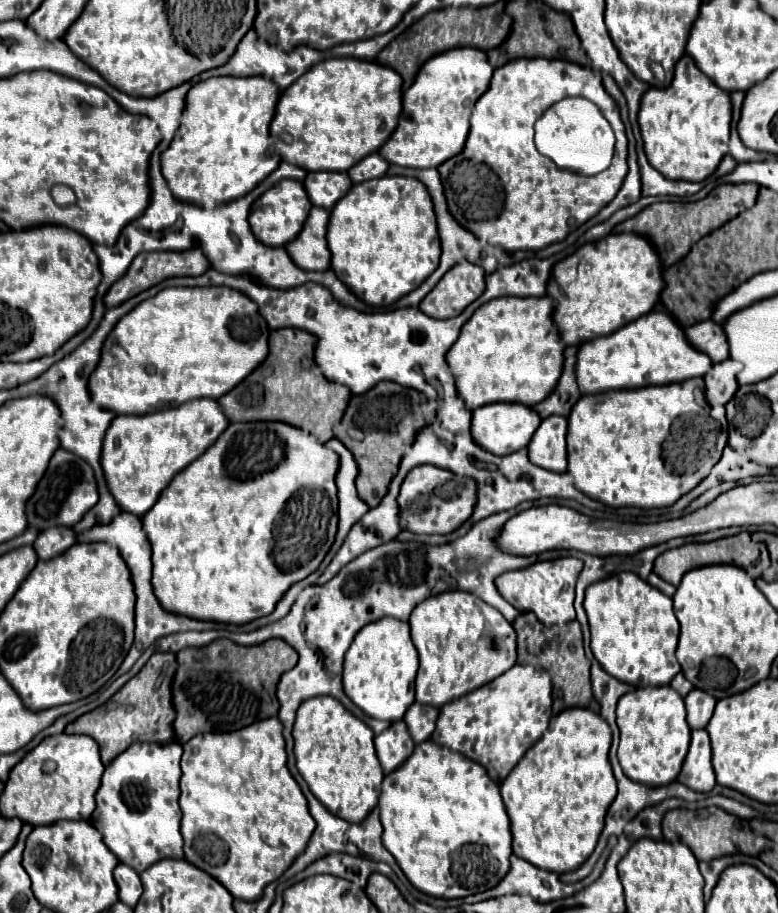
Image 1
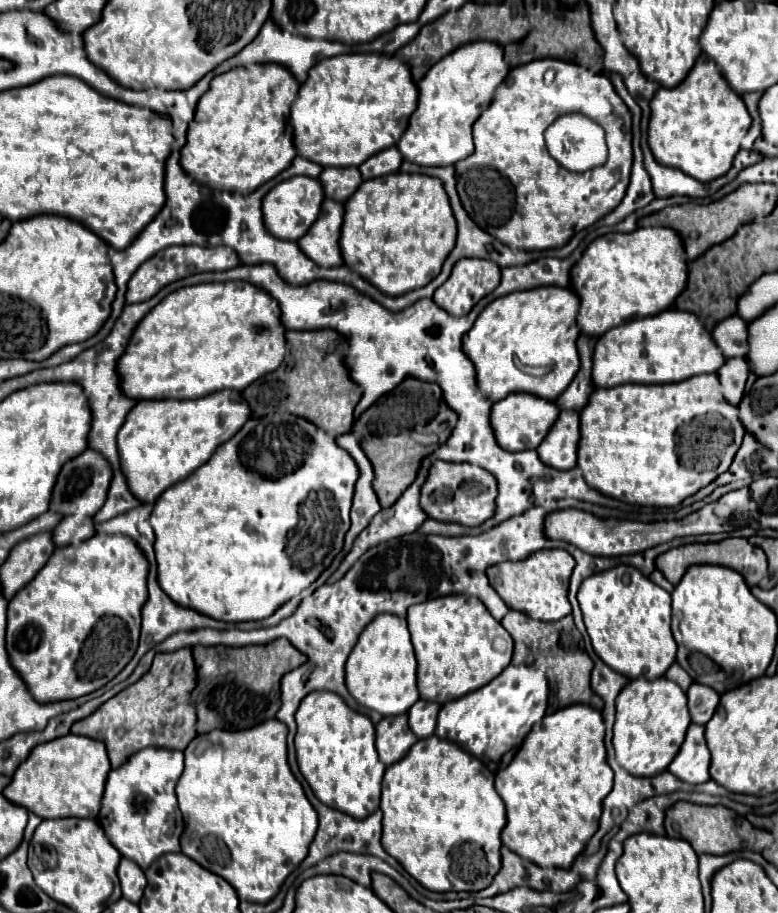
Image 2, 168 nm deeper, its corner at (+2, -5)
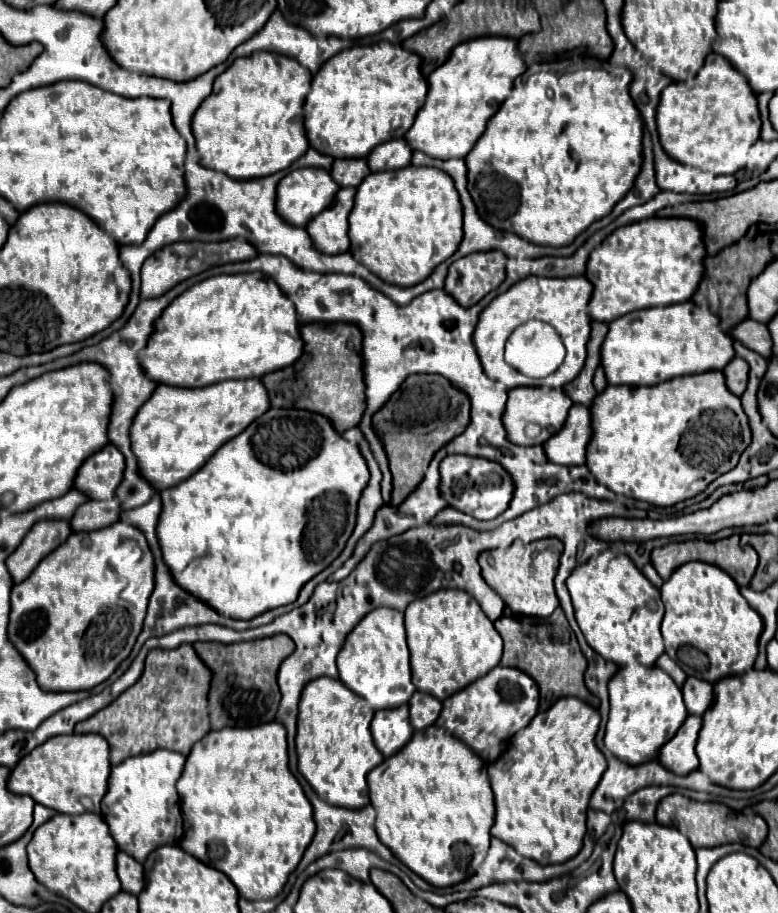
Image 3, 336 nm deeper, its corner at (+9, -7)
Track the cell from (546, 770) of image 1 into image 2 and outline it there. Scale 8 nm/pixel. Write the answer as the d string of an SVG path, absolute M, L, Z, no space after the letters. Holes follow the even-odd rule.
M585 704L567 706L545 716L539 724L535 724L533 732L525 738L511 764L497 772L495 778L497 794L503 798L505 808L509 810L507 826L501 832L501 840L505 846L509 846L509 850L521 854L521 858L537 866L573 866L573 862L585 850L591 836L597 832L601 802L613 788L613 770L607 764L607 750L603 738L605 724L601 714Z

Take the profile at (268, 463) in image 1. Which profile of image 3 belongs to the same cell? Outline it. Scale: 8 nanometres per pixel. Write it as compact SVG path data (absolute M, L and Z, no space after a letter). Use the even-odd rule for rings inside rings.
M272 408L266 414L262 414L258 420L254 420L254 424L250 424L250 428L242 432L238 438L226 442L194 476L190 476L190 480L184 480L182 484L168 488L166 492L160 492L164 508L158 522L158 540L162 546L164 562L168 564L174 580L182 584L184 590L198 596L216 612L226 614L230 618L250 620L266 610L292 604L298 598L300 588L308 580L312 580L316 574L320 574L324 568L328 568L346 546L346 540L350 538L356 524L358 500L368 480L370 480L370 470L366 468L366 460L362 460L358 446L350 444L340 432L336 432L336 428L332 428L332 422L326 416L310 410L298 410L298 408L296 410Z

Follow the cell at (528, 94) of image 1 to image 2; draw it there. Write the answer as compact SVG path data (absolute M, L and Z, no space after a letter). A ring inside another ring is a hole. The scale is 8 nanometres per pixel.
M545 58L545 60L533 60L529 64L509 70L507 78L497 88L493 102L481 112L481 116L473 124L473 138L475 138L475 152L455 164L457 194L469 218L473 218L473 222L477 222L481 230L493 234L497 240L505 242L509 248L517 248L517 250L561 248L573 238L573 234L591 226L605 214L609 214L625 196L631 162L633 162L631 114L629 114L629 108L613 90L611 82L603 74L593 74L585 70L583 66ZM547 70L555 70L555 78L551 82L545 82ZM567 112L583 112L605 128L609 158L603 166L575 174L561 168L547 154L547 148L543 142L543 130L557 116L567 114Z

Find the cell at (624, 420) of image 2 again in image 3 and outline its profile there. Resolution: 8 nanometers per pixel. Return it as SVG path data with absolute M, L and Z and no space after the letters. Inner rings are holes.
M722 370L678 376L656 386L606 386L592 404L592 424L594 436L588 466L596 480L616 494L634 496L656 506L674 506L700 494L718 476L730 472L750 444L748 416L740 398L726 388Z

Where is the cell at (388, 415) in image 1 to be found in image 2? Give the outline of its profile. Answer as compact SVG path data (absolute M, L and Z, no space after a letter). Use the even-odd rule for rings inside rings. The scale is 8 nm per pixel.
M405 378L397 388L381 396L369 406L353 424L351 432L357 436L363 452L373 464L373 490L381 508L393 506L403 490L413 482L421 458L441 446L457 424L457 414L447 408L437 384Z

